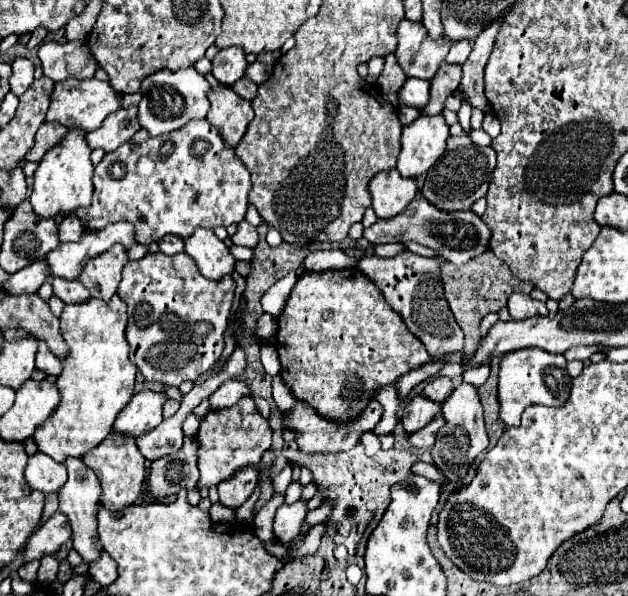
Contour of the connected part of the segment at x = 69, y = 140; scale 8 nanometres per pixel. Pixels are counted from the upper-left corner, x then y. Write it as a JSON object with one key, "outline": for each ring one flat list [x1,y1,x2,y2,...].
{"outline":[[72,129,68,131,68,137,56,149,50,149,44,159,40,161,36,173,34,173,34,185,30,195,30,205,38,217,54,219,56,215,72,215,80,207,88,207,92,201,92,173,94,165,90,161,90,147,86,145,84,133]]}

